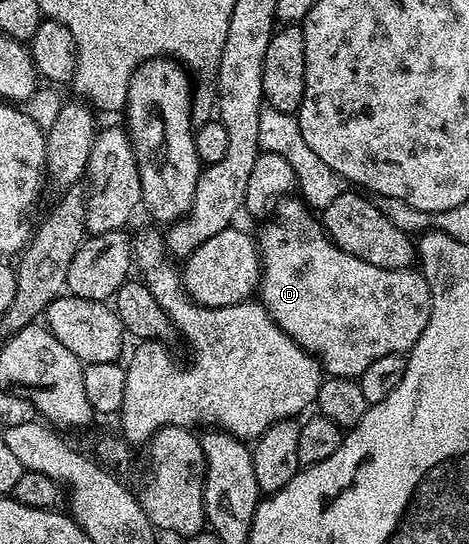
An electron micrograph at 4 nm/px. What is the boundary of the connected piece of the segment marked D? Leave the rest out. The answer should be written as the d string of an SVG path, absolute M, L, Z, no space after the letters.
M282 199L277 202L276 212L269 218L270 225L263 227L256 233L256 240L260 246L260 256L262 258L262 278L258 280L257 300L266 309L272 320L278 324L283 331L302 349L308 350L318 359L318 364L331 377L348 377L357 379L364 371L368 371L371 363L376 363L376 359L384 359L384 355L393 353L409 354L410 349L420 339L424 327L428 327L430 318L430 288L421 272L409 269L385 269L384 267L372 267L372 263L364 263L364 259L356 259L348 251L336 247L336 243L331 239L326 230L322 228L322 222L301 200Z

